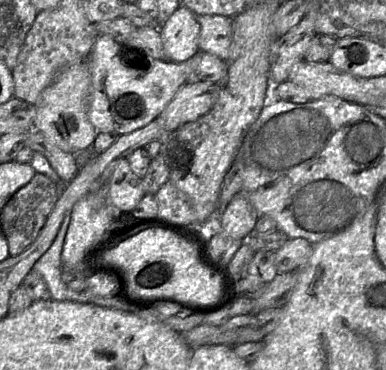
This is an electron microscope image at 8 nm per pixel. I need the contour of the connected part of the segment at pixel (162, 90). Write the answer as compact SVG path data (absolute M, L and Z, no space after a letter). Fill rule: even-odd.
M101 34L97 36L87 58L91 74L88 117L98 131L123 135L146 126L167 106L178 89L187 83L192 72L193 56L184 62L172 62L170 60L147 58L148 56L142 55L139 51L135 52L133 49L136 48L124 46L112 37Z

